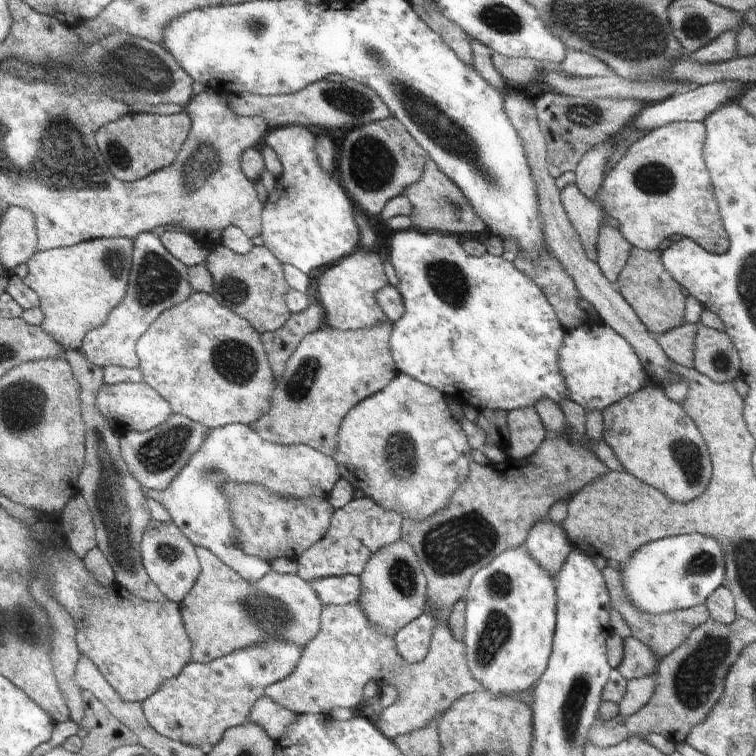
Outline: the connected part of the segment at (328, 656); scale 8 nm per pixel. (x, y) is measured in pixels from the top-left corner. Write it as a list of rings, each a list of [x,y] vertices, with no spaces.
[[[428,598],[424,611],[428,611],[435,620],[429,651],[422,662],[410,664],[404,660],[404,657],[382,658],[382,654],[378,654],[378,633],[369,625],[370,620],[363,613],[359,604],[325,605],[321,612],[320,630],[301,650],[300,660],[296,663],[294,670],[281,681],[267,686],[264,689],[264,696],[272,702],[286,707],[287,711],[292,711],[295,715],[329,713],[335,708],[352,710],[363,702],[364,685],[369,680],[377,680],[380,684],[396,686],[399,698],[396,704],[383,709],[379,716],[372,721],[374,726],[389,739],[422,728],[429,720],[436,718],[438,713],[446,712],[450,705],[461,696],[483,689],[483,686],[470,674],[469,663],[466,662],[464,641],[459,641],[452,636],[447,622],[437,622],[433,605],[429,604]]]

